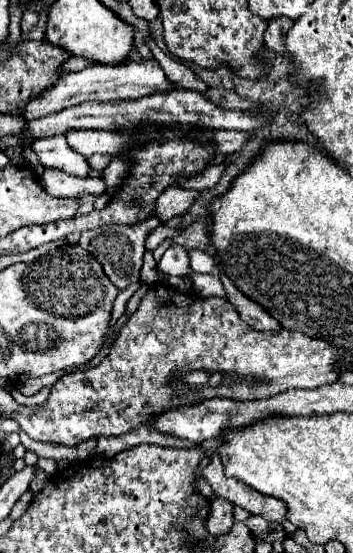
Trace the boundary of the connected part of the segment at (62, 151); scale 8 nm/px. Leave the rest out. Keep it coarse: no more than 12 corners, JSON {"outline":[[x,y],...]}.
{"outline":[[64,136],[36,140],[32,152],[44,168],[88,178],[84,156]]}

